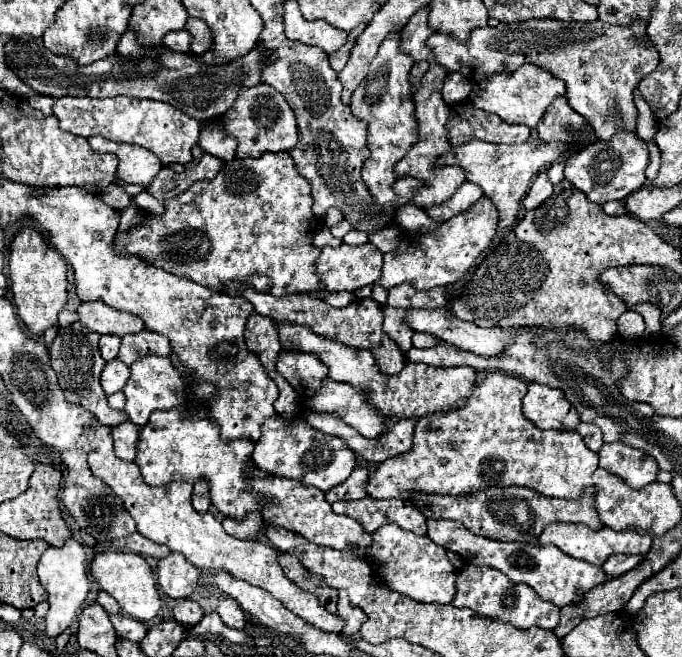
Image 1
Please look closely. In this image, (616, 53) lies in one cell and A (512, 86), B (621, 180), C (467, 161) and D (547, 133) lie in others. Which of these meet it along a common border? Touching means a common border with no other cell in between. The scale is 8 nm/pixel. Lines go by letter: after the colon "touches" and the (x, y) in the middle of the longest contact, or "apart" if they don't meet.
A: touches (522, 65)
B: touches (613, 134)
C: touches (592, 128)
D: touches (574, 109)

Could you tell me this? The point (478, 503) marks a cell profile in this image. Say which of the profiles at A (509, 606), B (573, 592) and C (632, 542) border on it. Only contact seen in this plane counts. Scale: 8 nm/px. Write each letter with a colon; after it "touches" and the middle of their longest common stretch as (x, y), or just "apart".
A: apart
B: touches (480, 535)
C: touches (568, 522)

